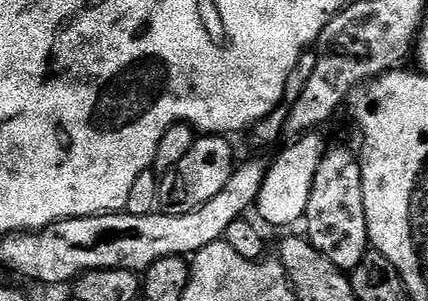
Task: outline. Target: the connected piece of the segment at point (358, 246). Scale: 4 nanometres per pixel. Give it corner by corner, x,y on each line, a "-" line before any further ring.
332,145
325,149
314,176
314,188
310,192
310,204
306,204
303,221
308,222
308,241
322,252
322,256
326,256
326,260
330,260
330,264
345,272
362,264
362,256
366,256
370,249
368,205
364,195
362,162
355,149

